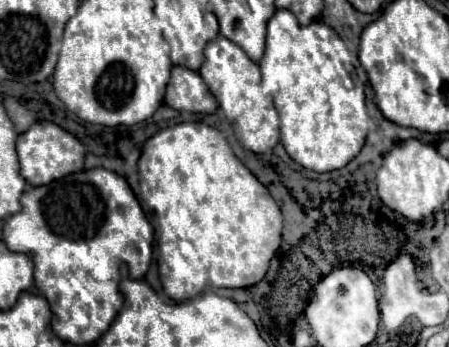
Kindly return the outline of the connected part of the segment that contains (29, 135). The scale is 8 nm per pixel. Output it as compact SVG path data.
M37 121L17 137L17 155L19 155L21 175L29 185L37 187L43 183L51 183L51 179L61 179L63 175L83 171L85 145L63 127L51 121Z

